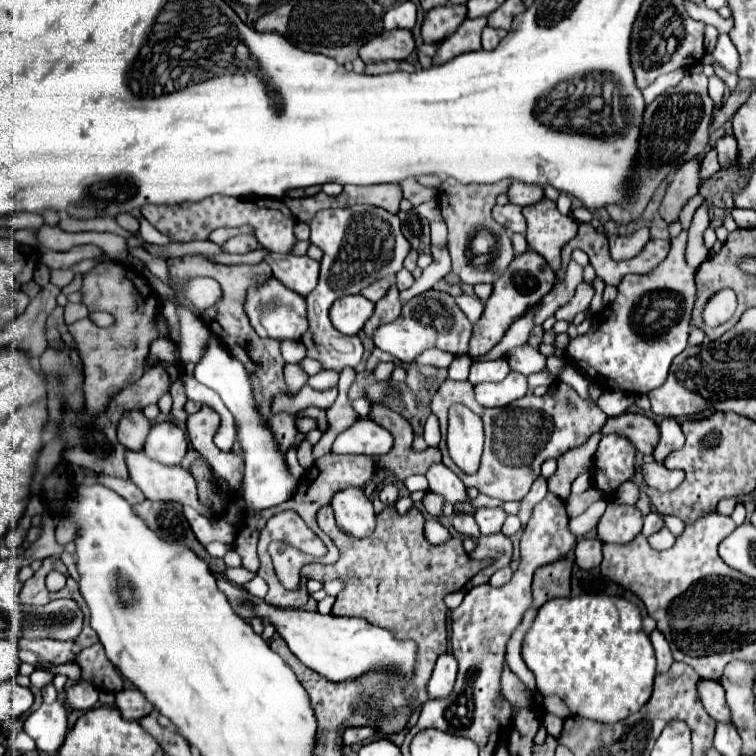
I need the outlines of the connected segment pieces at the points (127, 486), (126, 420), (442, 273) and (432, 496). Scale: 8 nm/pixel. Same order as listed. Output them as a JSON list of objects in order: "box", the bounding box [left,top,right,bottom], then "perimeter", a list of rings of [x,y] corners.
[{"box":[94,475,144,505],"perimeter":[[[94,475],[98,483],[102,483],[104,487],[116,491],[118,495],[122,495],[130,505],[136,505],[144,499],[144,493],[130,481],[130,479],[120,479],[114,475]]]},{"box":[118,411,152,451],"perimeter":[[[124,411],[118,423],[118,441],[130,451],[140,451],[150,427],[152,423],[144,417],[142,411]]]},{"box":[400,245,450,301],"perimeter":[[[432,245],[432,263],[424,269],[422,277],[414,281],[414,285],[408,289],[408,291],[402,291],[400,293],[400,299],[402,301],[408,301],[428,289],[432,289],[432,285],[440,279],[444,279],[448,273],[450,273],[450,255],[448,255],[448,247],[436,247]]]},{"box":[422,491,444,517],"perimeter":[[[428,491],[422,499],[422,505],[424,509],[432,515],[432,517],[442,517],[442,511],[444,511],[444,499],[440,499],[440,495]]]}]

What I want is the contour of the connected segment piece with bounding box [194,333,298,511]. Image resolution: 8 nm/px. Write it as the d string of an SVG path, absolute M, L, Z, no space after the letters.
M210 333L208 345L202 353L202 359L198 361L198 365L194 369L194 377L202 385L216 391L220 395L220 399L224 401L224 405L228 407L228 411L234 415L236 439L240 443L244 463L246 463L246 473L244 473L244 481L242 481L244 507L260 511L260 509L268 509L268 507L288 501L298 487L298 479L290 473L286 457L284 457L282 449L278 447L278 441L276 441L274 433L270 431L266 417L260 413L260 407L254 401L254 387L250 381L250 373L246 371L246 367L240 361L236 361L228 353L228 349L212 333Z

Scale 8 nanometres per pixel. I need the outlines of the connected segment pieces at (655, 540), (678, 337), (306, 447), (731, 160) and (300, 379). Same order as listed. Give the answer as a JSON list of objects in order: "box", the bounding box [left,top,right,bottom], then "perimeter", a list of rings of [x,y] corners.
[{"box":[648,527,676,549],"perimeter":[[[662,527],[658,533],[654,533],[648,543],[654,547],[654,549],[668,549],[676,543],[676,535],[668,529],[668,527]]]},{"box":[566,231,696,393],"perimeter":[[[682,231],[672,239],[672,249],[664,263],[656,267],[648,275],[626,275],[618,285],[618,297],[612,305],[602,309],[592,317],[592,327],[588,333],[572,339],[568,343],[566,355],[568,361],[580,367],[594,385],[602,389],[622,389],[630,393],[650,393],[666,381],[672,359],[686,349],[686,341],[690,335],[690,317],[696,301],[696,281],[694,269],[686,263],[686,243],[688,231]]]},{"box":[298,441,314,469],"perimeter":[[[302,441],[300,443],[300,447],[298,447],[298,463],[304,469],[308,469],[314,463],[314,459],[312,459],[312,443],[310,441]]]},{"box":[716,135,738,167],"perimeter":[[[726,135],[722,139],[716,141],[716,151],[718,151],[718,159],[722,167],[730,167],[736,165],[736,155],[738,155],[738,147],[736,147],[736,139],[732,135]]]},{"box":[284,365,308,397],"perimeter":[[[286,365],[284,367],[284,379],[286,379],[286,387],[288,387],[288,395],[294,397],[298,395],[298,391],[306,385],[308,375],[298,367],[298,365]]]}]

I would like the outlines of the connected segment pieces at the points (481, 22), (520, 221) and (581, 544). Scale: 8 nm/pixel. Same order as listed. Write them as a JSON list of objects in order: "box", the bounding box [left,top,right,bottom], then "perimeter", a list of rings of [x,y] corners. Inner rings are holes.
[{"box":[432,17,486,65],"perimeter":[[[486,17],[480,19],[464,19],[460,29],[456,29],[450,37],[446,37],[440,45],[438,51],[432,59],[434,65],[442,65],[450,61],[452,57],[466,53],[466,51],[478,51],[480,45],[480,33],[486,27]]]},{"box":[492,203,526,233],"perimeter":[[[508,203],[504,207],[496,205],[492,215],[500,225],[504,225],[506,229],[510,229],[514,233],[524,233],[526,231],[526,219],[522,215],[522,207],[518,207],[518,205],[512,205],[512,203]]]},{"box":[576,539,602,569],"perimeter":[[[580,539],[576,543],[576,565],[582,569],[592,569],[602,563],[602,545],[600,539]]]}]

